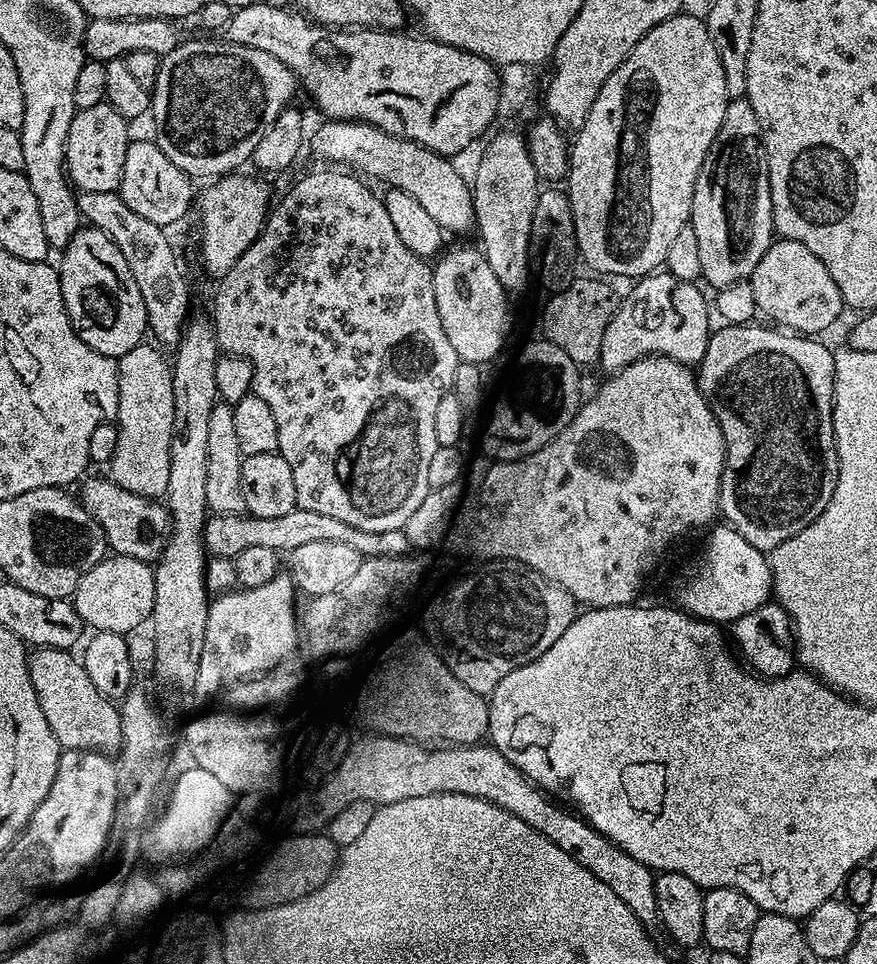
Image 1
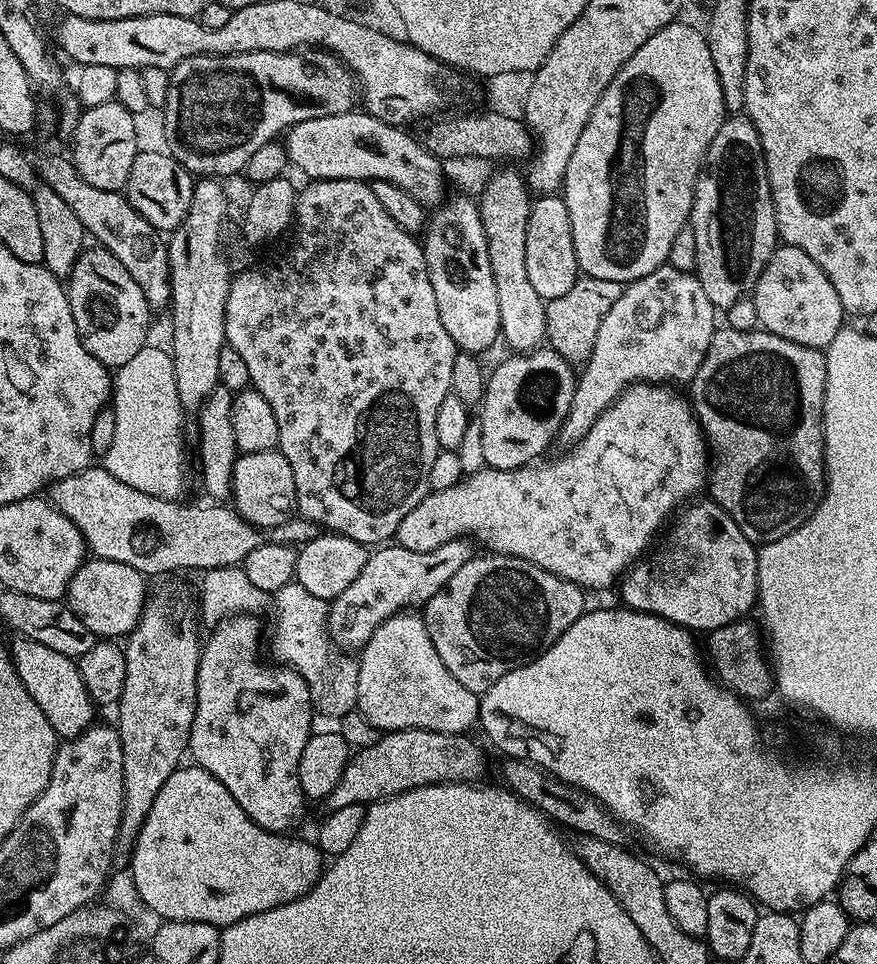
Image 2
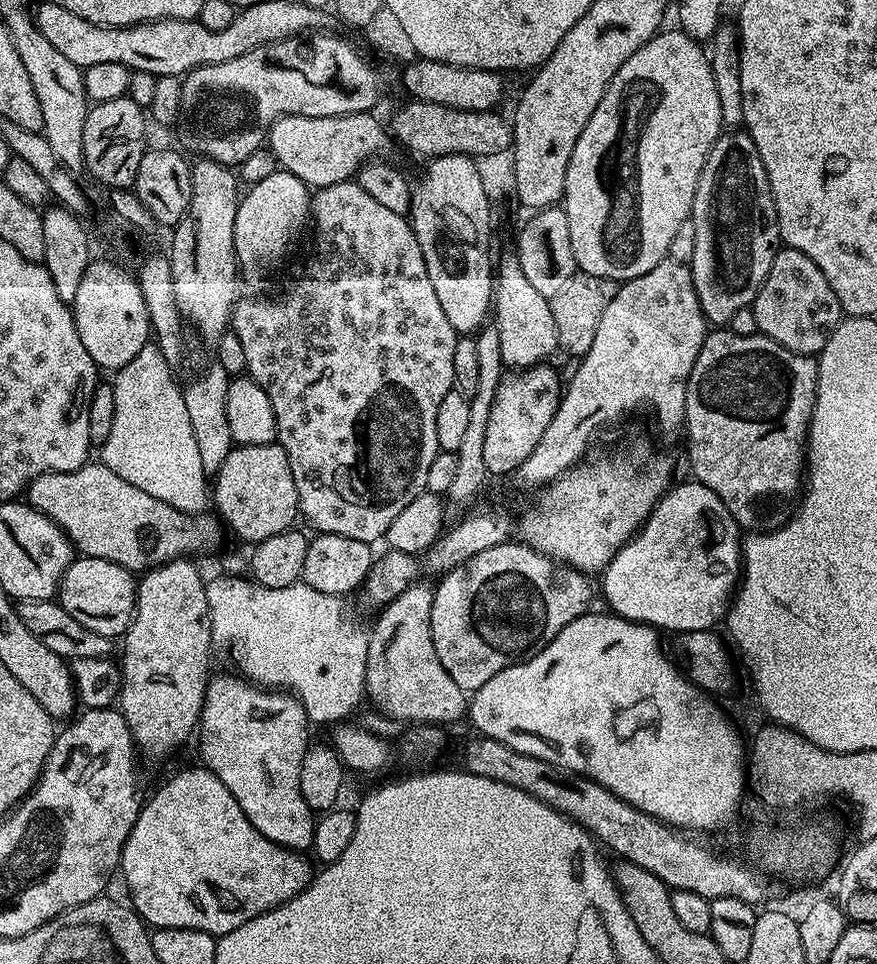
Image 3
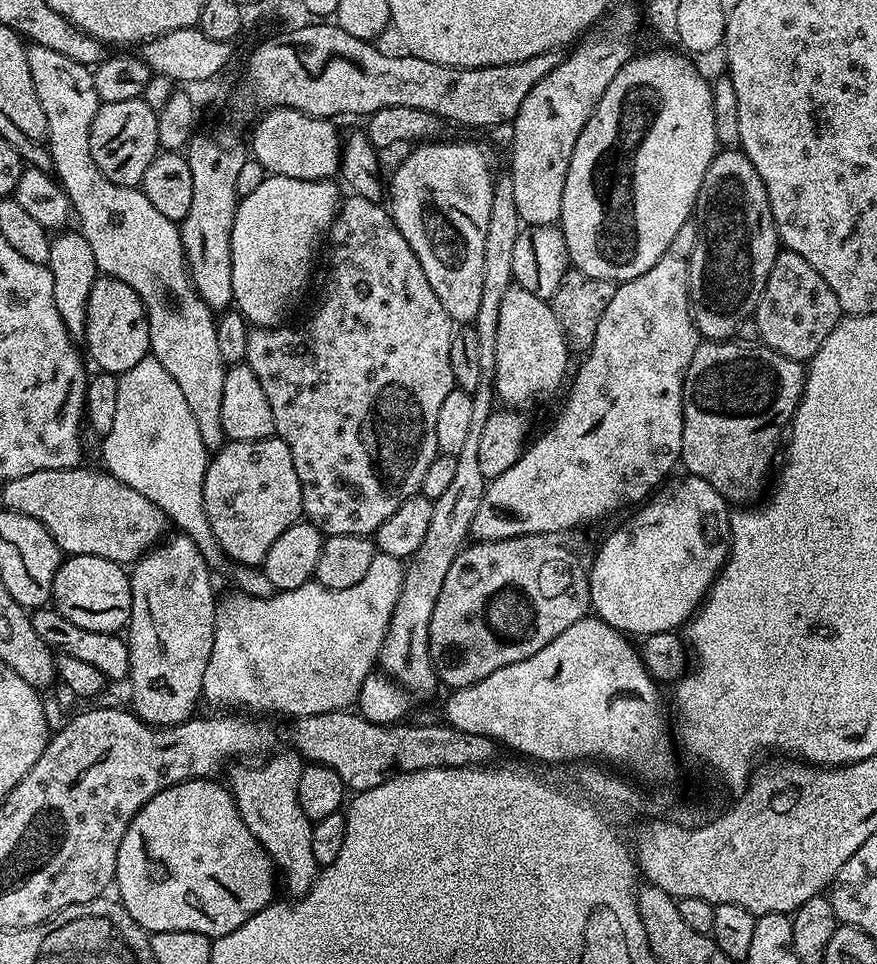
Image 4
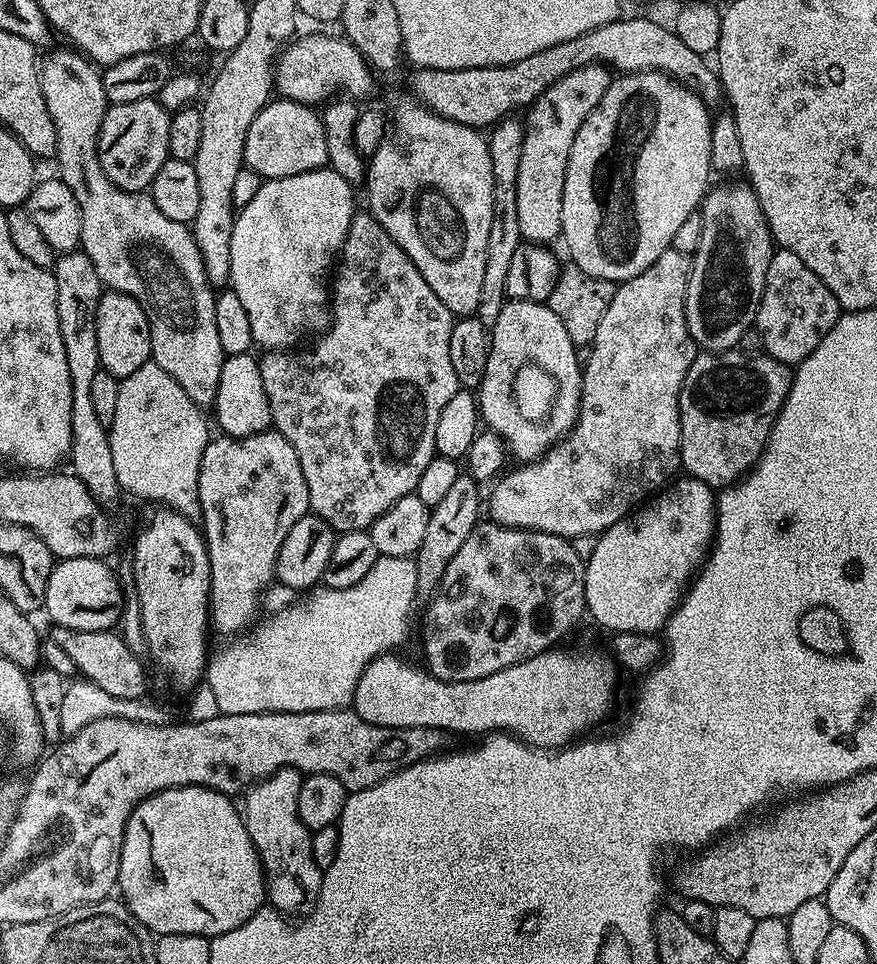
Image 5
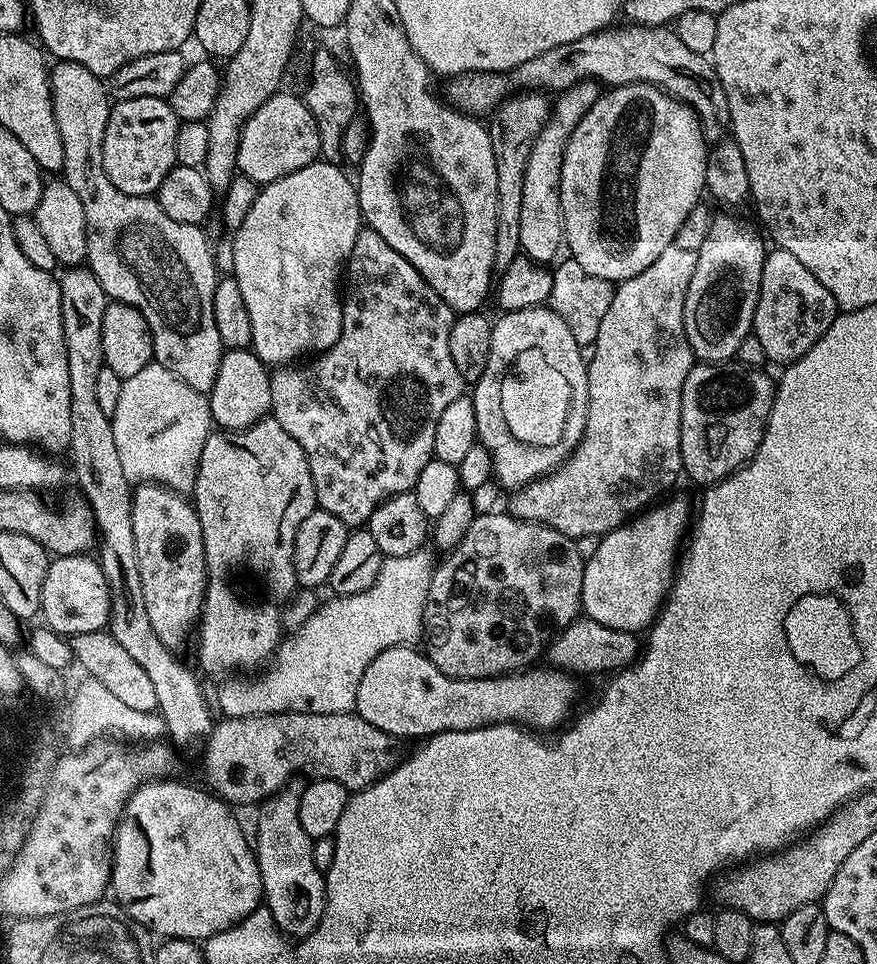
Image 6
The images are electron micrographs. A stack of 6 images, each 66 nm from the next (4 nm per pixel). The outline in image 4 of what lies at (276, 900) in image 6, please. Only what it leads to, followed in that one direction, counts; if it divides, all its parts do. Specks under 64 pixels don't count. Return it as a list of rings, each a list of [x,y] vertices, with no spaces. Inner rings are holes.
[[[287,751],[269,755],[261,768],[248,762],[245,768],[234,769],[230,791],[250,834],[254,834],[257,842],[267,850],[278,869],[283,891],[285,888],[289,897],[299,898],[311,890],[318,875],[318,865],[314,850],[310,850],[313,821],[308,820],[306,814],[302,814],[302,806],[298,806],[298,778],[302,778],[305,761],[299,752]]]

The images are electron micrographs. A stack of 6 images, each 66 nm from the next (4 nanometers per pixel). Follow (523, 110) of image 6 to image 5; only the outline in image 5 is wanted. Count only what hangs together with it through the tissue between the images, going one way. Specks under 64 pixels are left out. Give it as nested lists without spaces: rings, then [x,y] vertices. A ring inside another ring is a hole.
[[[505,118],[491,129],[487,137],[490,150],[490,170],[494,170],[494,216],[490,222],[490,242],[486,252],[486,278],[482,280],[482,298],[478,302],[479,316],[485,326],[491,330],[494,322],[498,322],[498,314],[506,303],[506,274],[510,271],[510,262],[514,262],[514,254],[520,249],[522,237],[518,230],[518,162],[522,159],[522,142],[525,125],[516,118]]]

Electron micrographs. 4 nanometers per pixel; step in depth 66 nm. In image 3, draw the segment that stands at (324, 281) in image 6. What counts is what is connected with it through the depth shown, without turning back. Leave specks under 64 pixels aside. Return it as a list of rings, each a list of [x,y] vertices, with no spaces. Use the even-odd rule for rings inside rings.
[[[277,170],[270,178],[251,185],[240,197],[234,218],[234,250],[239,271],[248,280],[256,280],[276,268],[300,231],[310,220],[310,189],[297,176]]]

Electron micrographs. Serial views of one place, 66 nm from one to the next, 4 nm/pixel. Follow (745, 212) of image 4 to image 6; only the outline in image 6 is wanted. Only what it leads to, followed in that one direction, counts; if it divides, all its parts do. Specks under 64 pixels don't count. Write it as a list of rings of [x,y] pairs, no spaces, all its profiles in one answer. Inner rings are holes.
[[[713,215],[710,234],[696,253],[694,278],[690,278],[690,286],[686,290],[684,303],[686,338],[692,347],[693,357],[706,364],[723,364],[731,361],[736,355],[738,346],[742,346],[742,342],[753,335],[754,310],[758,306],[758,294],[762,286],[762,266],[766,247],[764,248],[763,242],[746,225],[739,224],[730,216],[733,215]]]

